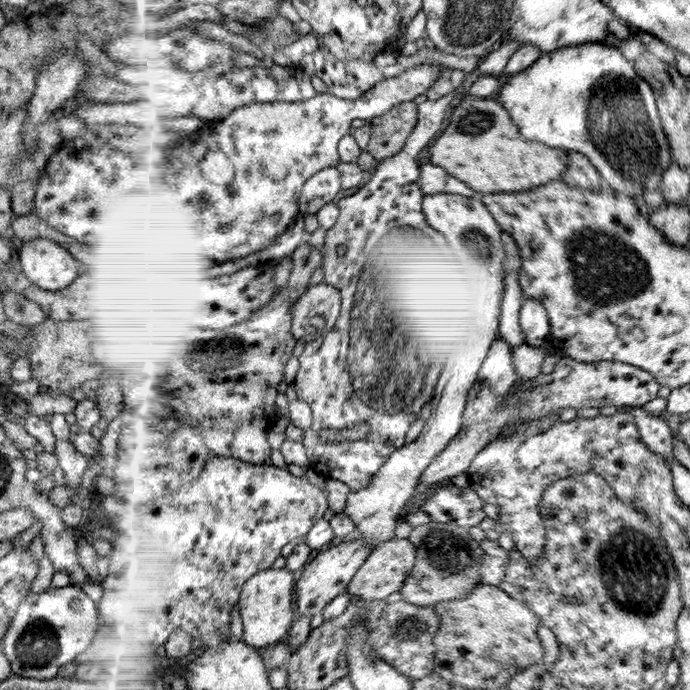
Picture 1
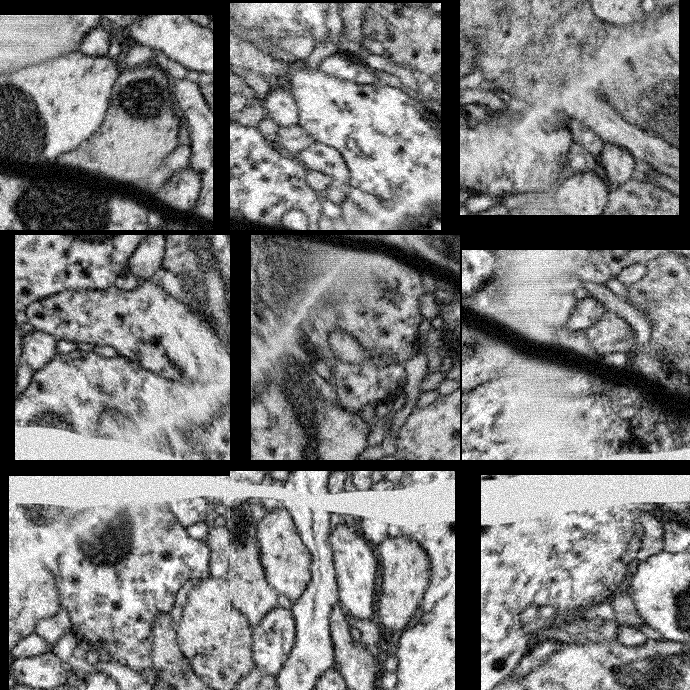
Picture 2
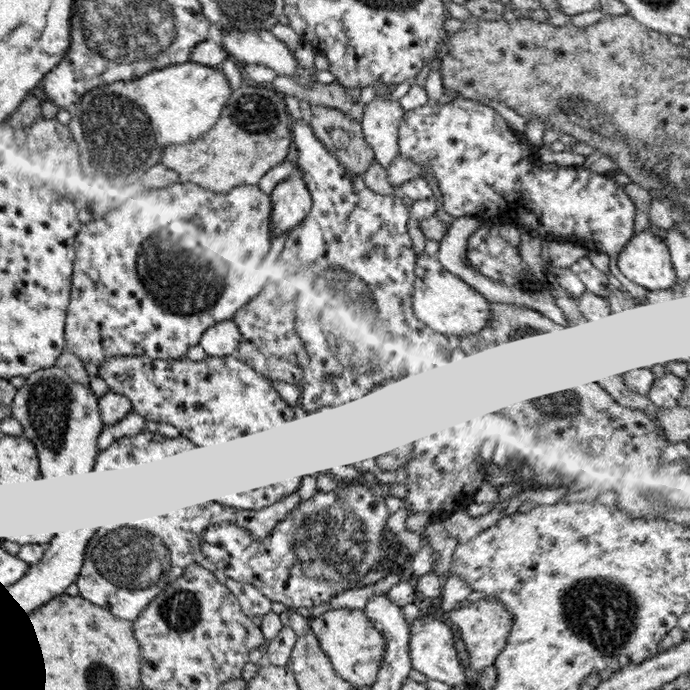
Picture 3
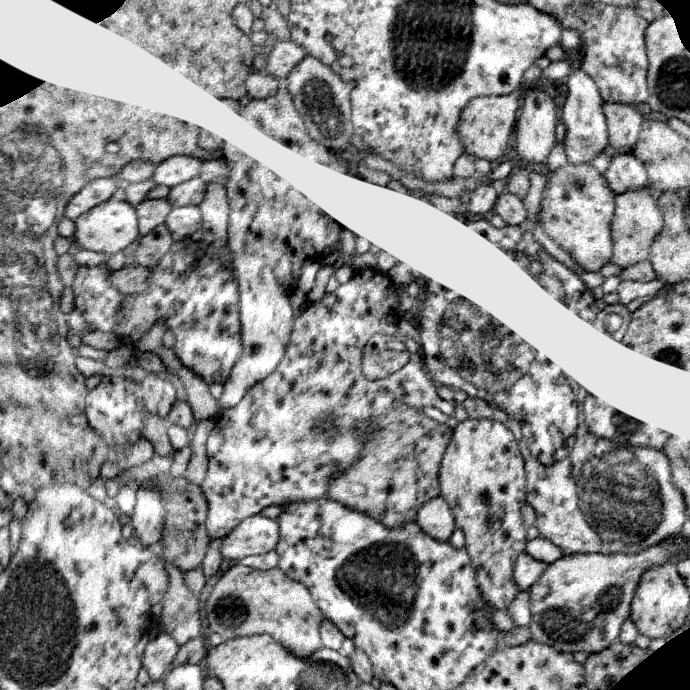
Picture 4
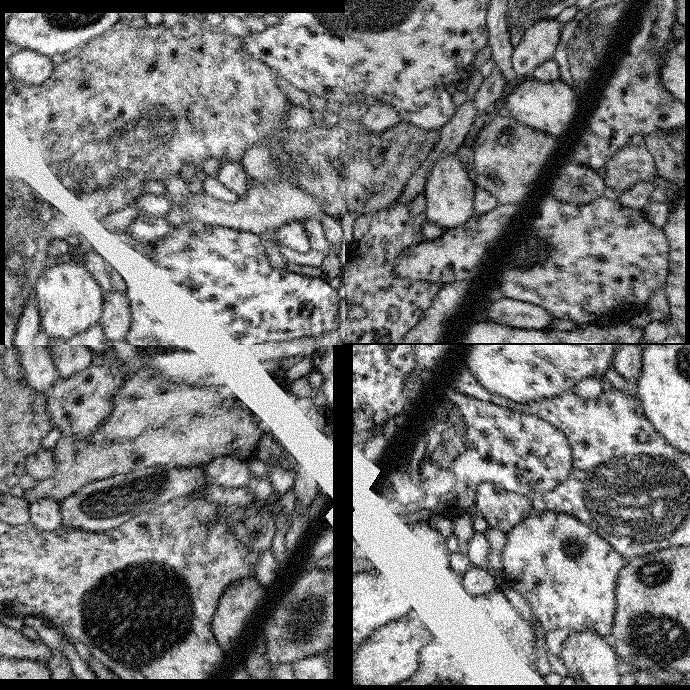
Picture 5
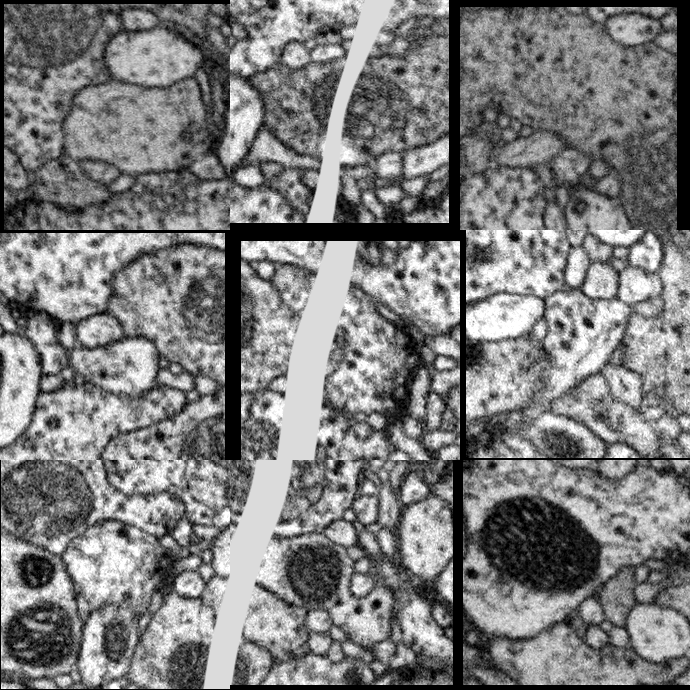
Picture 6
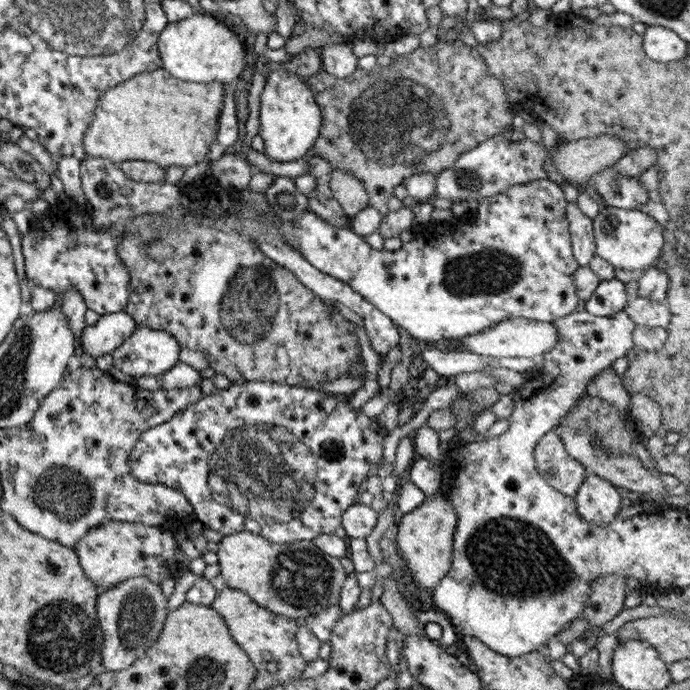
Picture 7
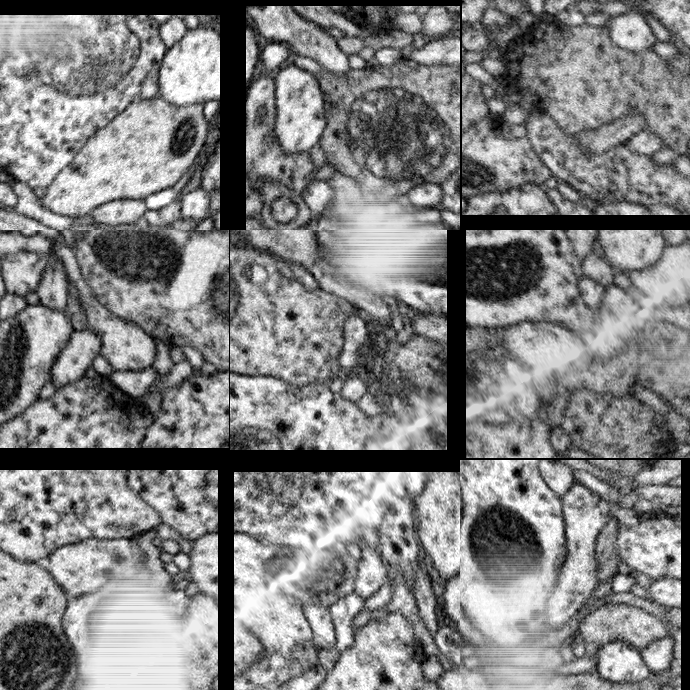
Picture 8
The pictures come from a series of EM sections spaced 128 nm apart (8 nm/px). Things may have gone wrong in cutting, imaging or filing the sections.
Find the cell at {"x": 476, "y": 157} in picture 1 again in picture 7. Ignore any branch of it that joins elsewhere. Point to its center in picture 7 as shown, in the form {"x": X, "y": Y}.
{"x": 152, "y": 117}

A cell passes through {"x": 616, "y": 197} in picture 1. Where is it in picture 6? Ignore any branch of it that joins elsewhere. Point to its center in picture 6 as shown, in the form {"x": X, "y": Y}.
{"x": 511, "y": 236}

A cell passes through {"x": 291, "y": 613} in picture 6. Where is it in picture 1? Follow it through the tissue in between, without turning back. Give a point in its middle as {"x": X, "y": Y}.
{"x": 448, "y": 550}

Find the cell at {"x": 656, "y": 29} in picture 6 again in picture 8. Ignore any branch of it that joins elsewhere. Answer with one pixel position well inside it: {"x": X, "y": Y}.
{"x": 630, "y": 31}

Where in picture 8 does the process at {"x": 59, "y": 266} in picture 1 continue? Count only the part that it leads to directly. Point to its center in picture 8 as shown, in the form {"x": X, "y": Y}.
{"x": 629, "y": 242}

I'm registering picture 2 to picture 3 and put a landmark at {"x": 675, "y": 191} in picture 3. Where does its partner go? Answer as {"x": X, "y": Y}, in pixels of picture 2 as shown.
{"x": 601, "y": 117}

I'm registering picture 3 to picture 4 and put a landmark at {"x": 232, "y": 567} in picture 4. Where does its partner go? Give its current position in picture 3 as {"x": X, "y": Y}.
{"x": 289, "y": 145}

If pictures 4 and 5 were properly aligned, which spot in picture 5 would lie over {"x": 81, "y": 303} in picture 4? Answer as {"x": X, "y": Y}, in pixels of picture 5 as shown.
{"x": 151, "y": 213}

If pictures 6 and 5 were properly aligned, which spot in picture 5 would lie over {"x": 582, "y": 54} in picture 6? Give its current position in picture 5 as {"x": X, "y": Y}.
{"x": 90, "y": 89}

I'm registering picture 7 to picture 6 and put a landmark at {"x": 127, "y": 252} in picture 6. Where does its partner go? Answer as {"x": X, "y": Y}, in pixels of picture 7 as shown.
{"x": 164, "y": 250}

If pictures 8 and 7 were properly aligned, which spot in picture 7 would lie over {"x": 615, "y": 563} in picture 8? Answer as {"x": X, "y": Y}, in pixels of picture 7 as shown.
{"x": 630, "y": 569}

